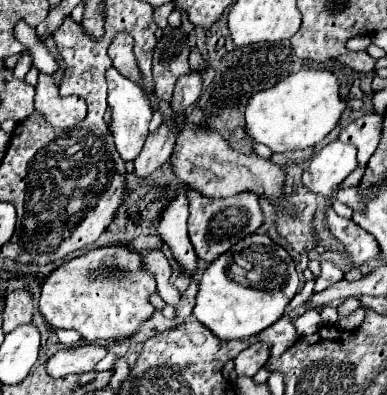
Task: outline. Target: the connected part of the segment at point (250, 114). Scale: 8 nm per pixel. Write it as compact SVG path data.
M302 68L280 84L254 94L246 106L246 134L254 142L262 142L272 152L302 150L316 146L340 122L346 102L340 96L340 80L328 70Z

